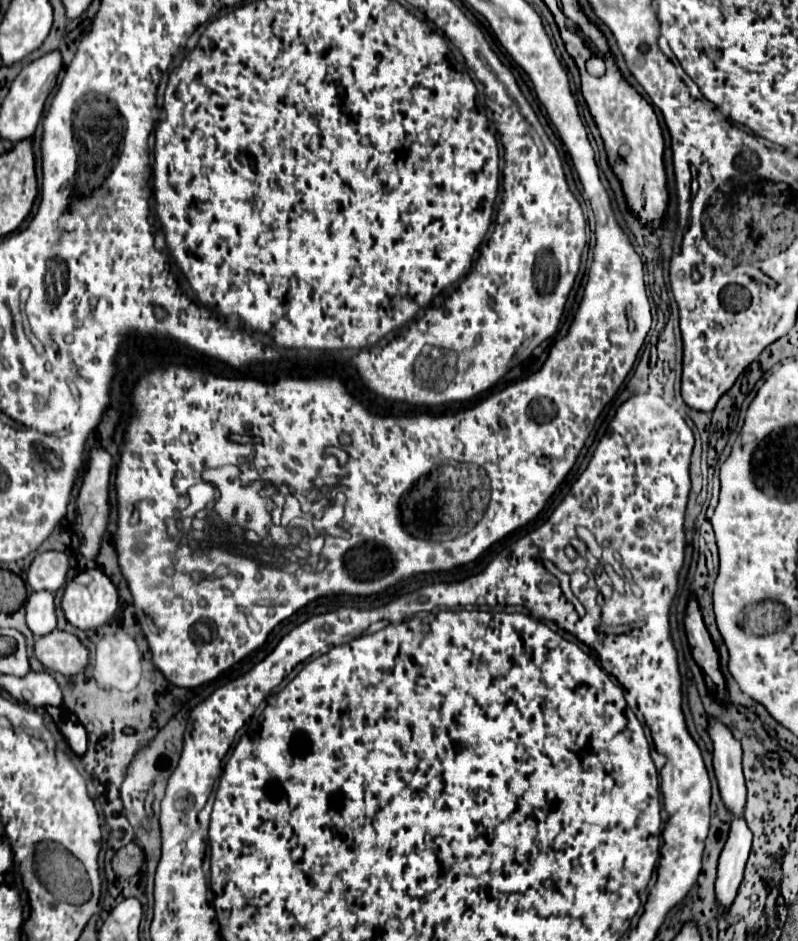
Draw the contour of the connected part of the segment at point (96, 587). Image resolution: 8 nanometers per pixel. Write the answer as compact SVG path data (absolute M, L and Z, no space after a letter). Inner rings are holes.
M86 569L64 591L62 611L78 629L96 629L110 621L118 609L118 591L100 569Z

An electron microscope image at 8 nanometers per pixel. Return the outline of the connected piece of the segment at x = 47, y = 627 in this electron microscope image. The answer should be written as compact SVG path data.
M48 591L30 593L26 603L26 625L34 633L34 637L48 635L56 629L56 609L54 609L54 597Z

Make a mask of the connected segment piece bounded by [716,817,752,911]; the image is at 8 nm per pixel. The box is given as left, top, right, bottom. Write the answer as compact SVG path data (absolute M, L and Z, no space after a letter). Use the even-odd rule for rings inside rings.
M736 817L730 823L728 841L724 845L724 851L720 855L718 863L718 879L716 879L716 899L722 911L726 911L740 887L744 865L750 855L752 845L752 833L744 821L744 817Z

